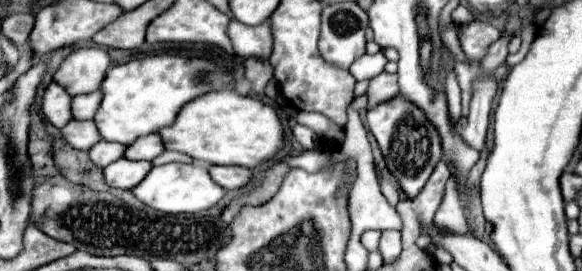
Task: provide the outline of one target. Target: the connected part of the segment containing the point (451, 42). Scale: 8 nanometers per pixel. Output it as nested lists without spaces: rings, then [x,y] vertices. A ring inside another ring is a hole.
[[[451,22],[449,24],[449,26],[441,33],[441,38],[448,47],[449,51],[454,54],[456,62],[469,63],[461,49],[457,36],[457,26],[455,23]]]

